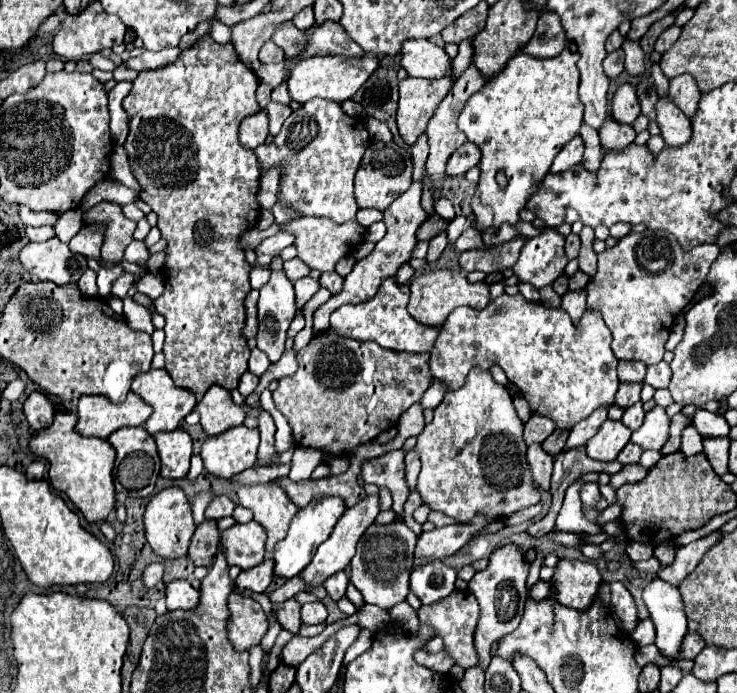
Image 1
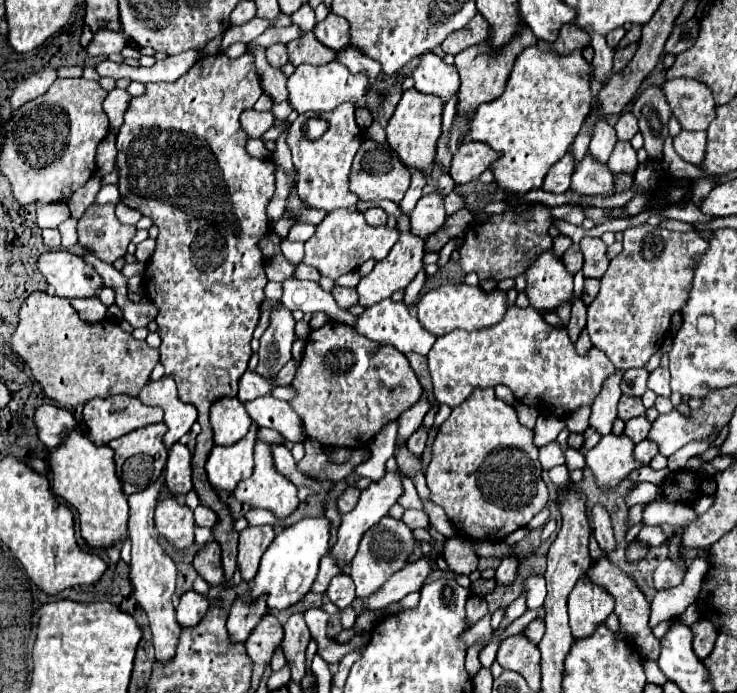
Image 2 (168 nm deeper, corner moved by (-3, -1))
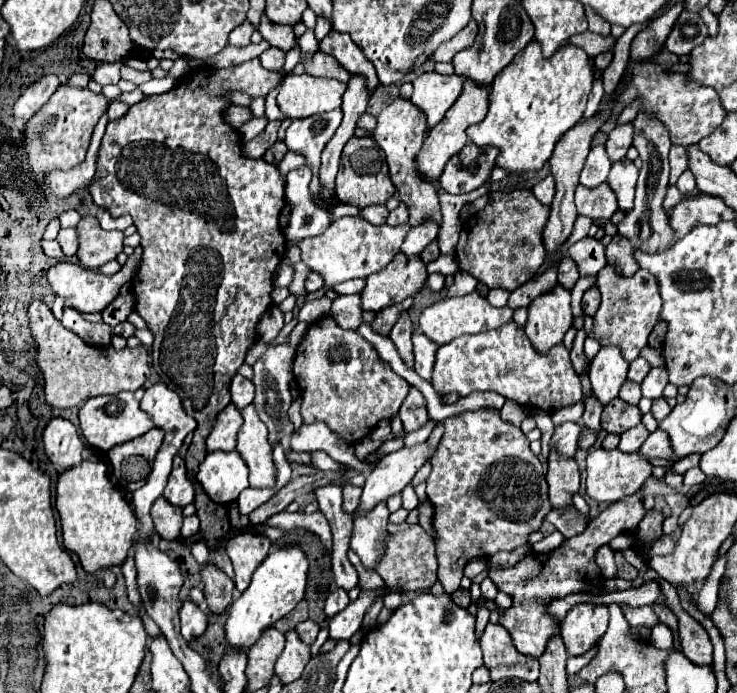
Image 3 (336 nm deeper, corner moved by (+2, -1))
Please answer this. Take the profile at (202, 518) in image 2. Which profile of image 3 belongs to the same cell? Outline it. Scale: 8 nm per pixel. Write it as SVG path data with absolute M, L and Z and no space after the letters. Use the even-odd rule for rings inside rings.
M189 515L189 517L183 519L181 535L183 535L185 539L189 539L189 537L197 537L197 535L199 535L199 517L197 517L197 515Z

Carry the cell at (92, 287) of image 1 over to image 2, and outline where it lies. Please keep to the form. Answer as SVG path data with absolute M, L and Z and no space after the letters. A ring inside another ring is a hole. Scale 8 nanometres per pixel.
M92 297L92 299L70 299L70 305L76 309L78 317L88 321L88 323L104 321L104 317L106 317L106 307L100 303L98 297Z

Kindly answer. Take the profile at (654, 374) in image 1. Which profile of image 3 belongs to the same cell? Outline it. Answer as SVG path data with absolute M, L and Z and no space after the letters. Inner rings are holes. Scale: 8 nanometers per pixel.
M655 367L651 369L643 383L641 383L641 391L643 391L643 397L647 399L659 399L663 395L663 389L667 385L667 371L665 367Z

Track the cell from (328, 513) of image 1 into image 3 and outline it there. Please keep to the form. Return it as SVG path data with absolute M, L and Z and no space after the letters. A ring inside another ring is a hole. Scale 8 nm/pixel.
M283 545L271 551L265 561L255 569L249 587L233 601L229 607L229 619L225 623L227 645L231 647L249 647L257 641L263 629L271 627L275 621L285 617L295 605L303 599L307 587L307 571L309 571L309 557L301 549L301 545Z

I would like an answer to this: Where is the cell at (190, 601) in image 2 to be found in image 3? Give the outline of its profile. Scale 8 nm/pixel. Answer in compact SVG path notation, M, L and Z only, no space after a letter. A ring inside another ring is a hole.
M191 599L183 603L183 607L179 609L179 617L181 617L181 635L187 641L203 635L203 631L207 629L207 613L201 611L199 605L195 605Z

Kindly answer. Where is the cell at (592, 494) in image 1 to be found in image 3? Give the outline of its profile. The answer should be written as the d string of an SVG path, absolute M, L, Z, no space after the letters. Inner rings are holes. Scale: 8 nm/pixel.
M601 545L597 549L595 561L601 567L601 573L603 573L605 579L613 579L617 575L617 567L615 567L615 559L613 557L615 557L615 551L609 545Z

